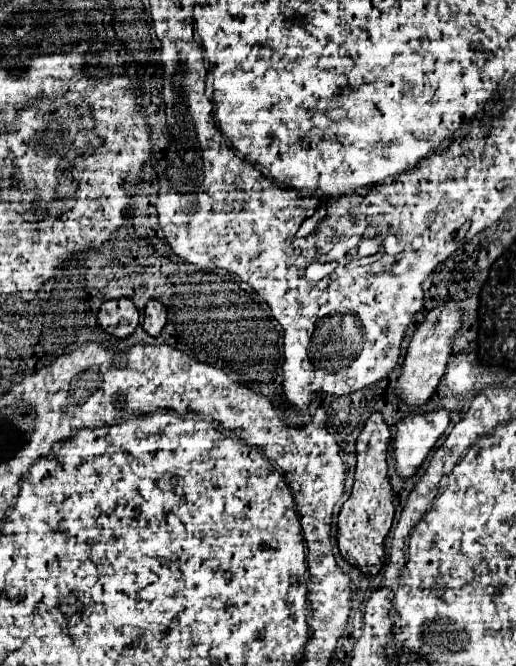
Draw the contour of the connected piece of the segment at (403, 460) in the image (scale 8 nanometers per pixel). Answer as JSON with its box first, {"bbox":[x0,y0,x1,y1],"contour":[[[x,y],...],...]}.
{"bbox":[395,409,449,477],"contour":[[[433,409],[429,413],[409,413],[401,417],[395,427],[395,467],[401,477],[411,477],[425,461],[437,439],[449,425],[447,409]]]}

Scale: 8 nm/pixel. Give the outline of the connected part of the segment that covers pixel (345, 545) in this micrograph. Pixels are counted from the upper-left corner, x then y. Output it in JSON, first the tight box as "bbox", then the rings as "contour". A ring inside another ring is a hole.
{"bbox":[339,413,393,575],"contour":[[[371,413],[371,417],[365,421],[365,427],[361,429],[357,437],[357,469],[355,469],[355,483],[351,497],[343,503],[339,513],[339,551],[341,555],[357,565],[361,571],[377,575],[383,563],[383,541],[391,529],[393,523],[393,489],[389,483],[389,465],[387,465],[387,449],[389,449],[391,433],[383,421],[383,415]]]}

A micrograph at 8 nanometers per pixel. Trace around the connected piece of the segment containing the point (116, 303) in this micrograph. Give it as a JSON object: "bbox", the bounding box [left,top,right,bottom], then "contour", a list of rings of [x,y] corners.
{"bbox":[99,297,139,337],"contour":[[[129,297],[109,299],[101,305],[99,325],[115,337],[127,337],[139,325],[139,311]]]}

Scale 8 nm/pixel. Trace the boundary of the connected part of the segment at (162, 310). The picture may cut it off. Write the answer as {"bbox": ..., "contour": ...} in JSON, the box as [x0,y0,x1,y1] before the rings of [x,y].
{"bbox":[143,299,167,335],"contour":[[[151,299],[143,311],[143,327],[149,335],[159,335],[167,323],[167,307],[159,299]]]}

